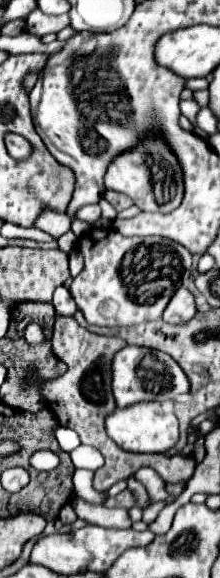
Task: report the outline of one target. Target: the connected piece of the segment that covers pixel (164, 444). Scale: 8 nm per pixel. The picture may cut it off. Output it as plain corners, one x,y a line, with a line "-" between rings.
159,401
133,403
125,409
115,409
105,417
107,435
125,451
131,453
163,453
179,441
179,423
173,411
165,409

